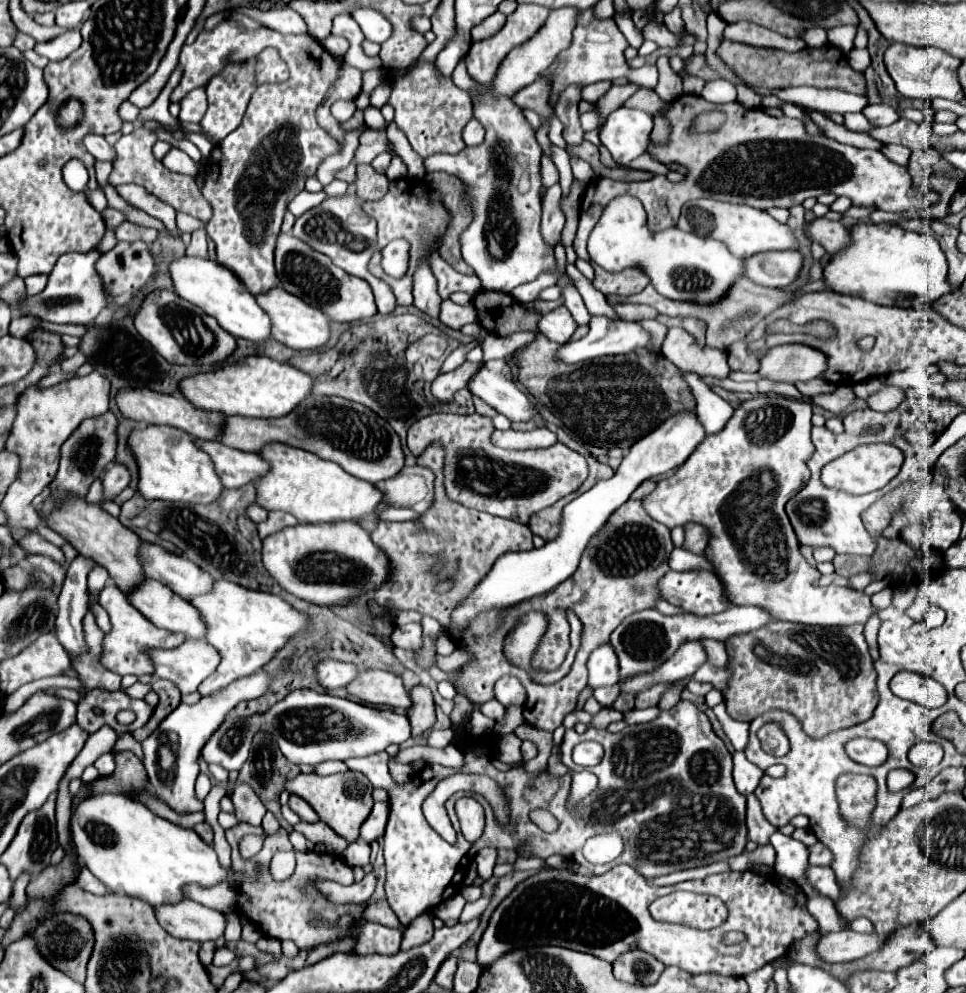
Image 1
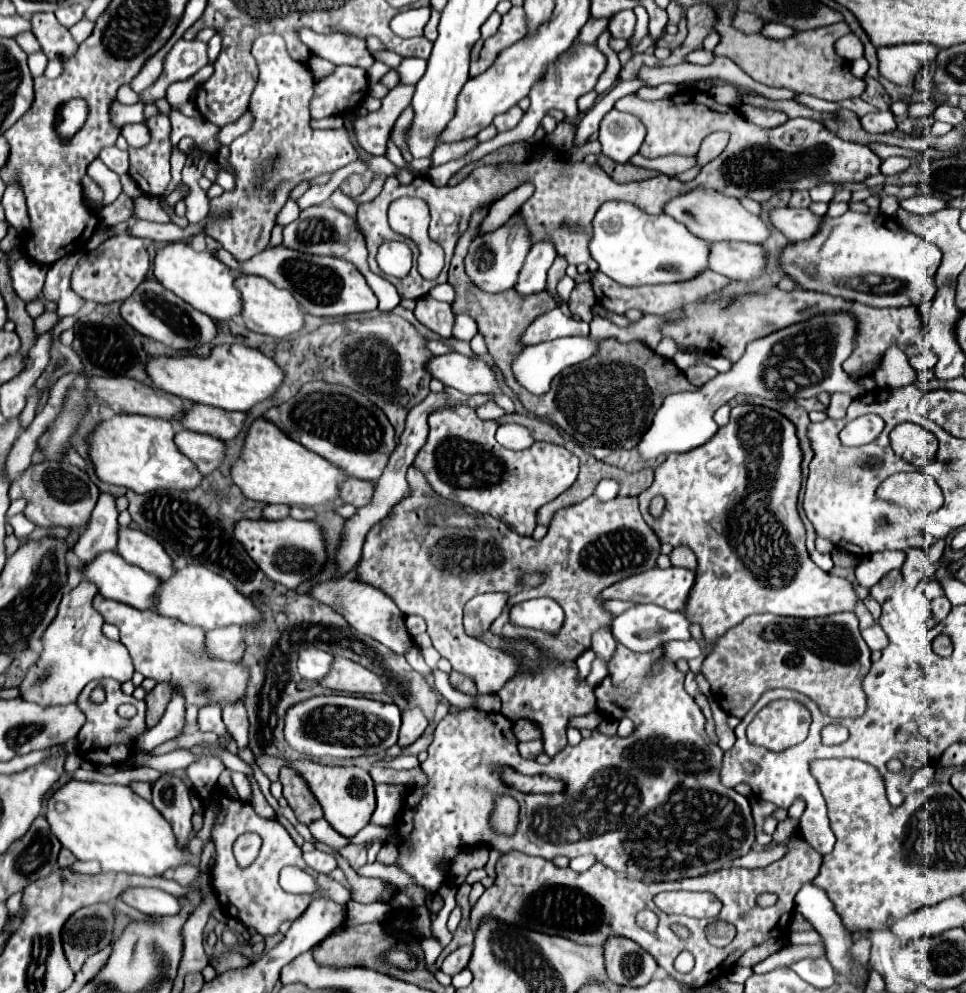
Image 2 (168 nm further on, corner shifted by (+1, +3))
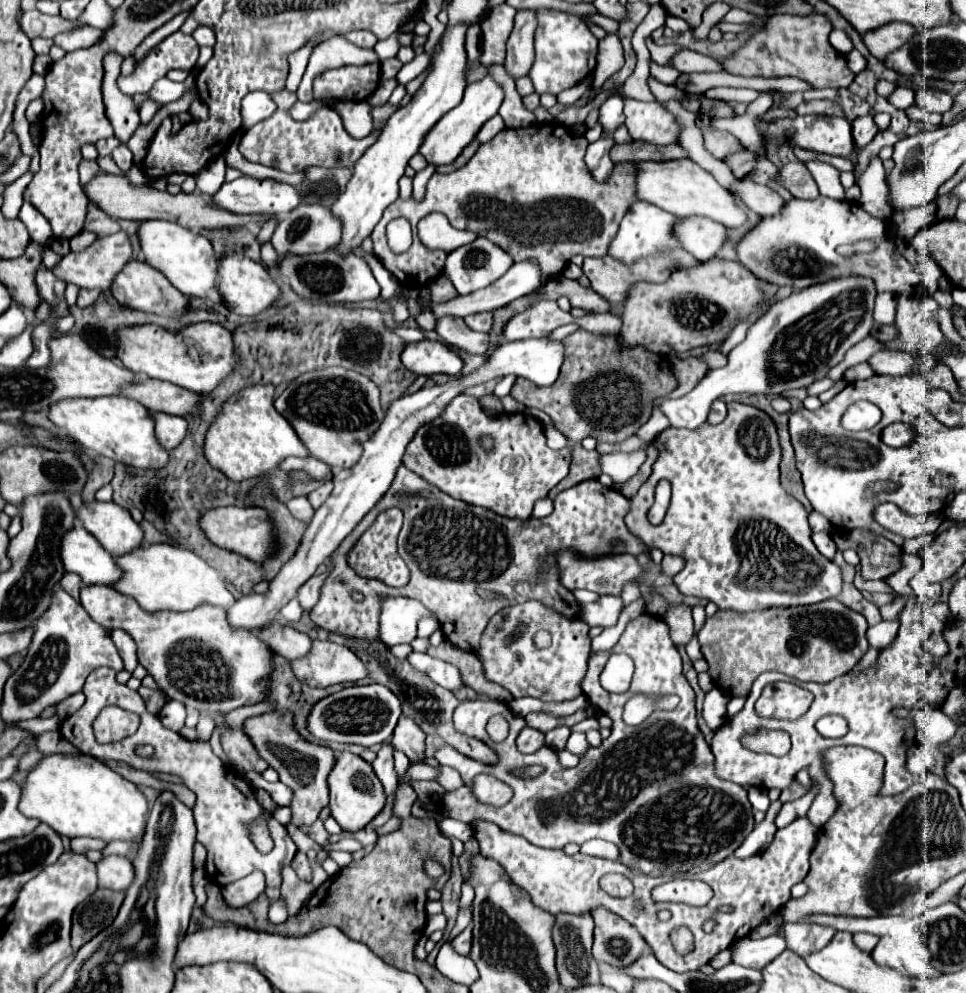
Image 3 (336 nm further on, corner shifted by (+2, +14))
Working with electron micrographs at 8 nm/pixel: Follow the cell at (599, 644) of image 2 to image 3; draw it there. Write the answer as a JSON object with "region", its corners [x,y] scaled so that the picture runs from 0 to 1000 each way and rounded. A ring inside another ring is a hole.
{"region":[[[622,599],[620,605],[601,609],[599,621],[610,629],[610,631],[635,631],[641,623],[641,617],[645,613],[645,605],[641,601],[633,599]]]}

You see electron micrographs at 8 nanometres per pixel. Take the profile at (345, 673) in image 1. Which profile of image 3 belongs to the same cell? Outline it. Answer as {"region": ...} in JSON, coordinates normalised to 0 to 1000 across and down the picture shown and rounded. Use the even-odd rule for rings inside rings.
{"region":[[[274,629],[270,635],[270,646],[274,646],[285,658],[291,658],[295,664],[303,666],[316,662],[322,656],[322,641],[297,631],[297,629]]]}

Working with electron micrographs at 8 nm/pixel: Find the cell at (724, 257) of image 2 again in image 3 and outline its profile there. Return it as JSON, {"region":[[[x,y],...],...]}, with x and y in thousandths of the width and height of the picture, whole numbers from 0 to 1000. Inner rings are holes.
{"region":[[[732,219],[703,221],[699,229],[699,237],[707,245],[707,251],[724,259],[724,263],[742,259],[748,247],[753,245],[753,229]]]}

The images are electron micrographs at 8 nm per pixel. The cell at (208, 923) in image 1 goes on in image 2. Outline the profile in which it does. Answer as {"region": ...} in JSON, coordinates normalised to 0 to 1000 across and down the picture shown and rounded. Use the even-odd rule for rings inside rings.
{"region":[[[130,894],[124,904],[149,920],[180,920],[186,916],[184,904],[166,894]]]}

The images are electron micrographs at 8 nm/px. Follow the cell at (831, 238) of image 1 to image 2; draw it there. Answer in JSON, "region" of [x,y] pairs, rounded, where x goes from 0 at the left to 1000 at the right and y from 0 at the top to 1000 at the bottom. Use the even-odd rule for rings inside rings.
{"region":[[[799,209],[795,213],[797,226],[807,232],[818,244],[830,244],[836,238],[841,238],[849,228],[849,218],[841,216],[839,211],[828,209]]]}

